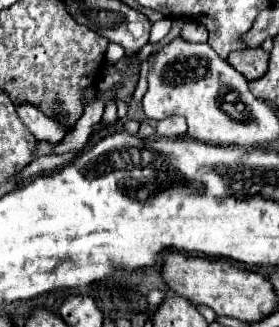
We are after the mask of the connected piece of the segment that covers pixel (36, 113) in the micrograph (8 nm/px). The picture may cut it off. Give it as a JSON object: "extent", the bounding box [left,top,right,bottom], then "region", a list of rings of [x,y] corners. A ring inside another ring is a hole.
{"extent":[17,106,67,146],"region":[[[21,106],[21,108],[17,108],[17,114],[39,142],[49,142],[55,146],[67,134],[57,122],[53,122],[51,118],[47,118],[41,110],[37,110],[33,106]]]}

